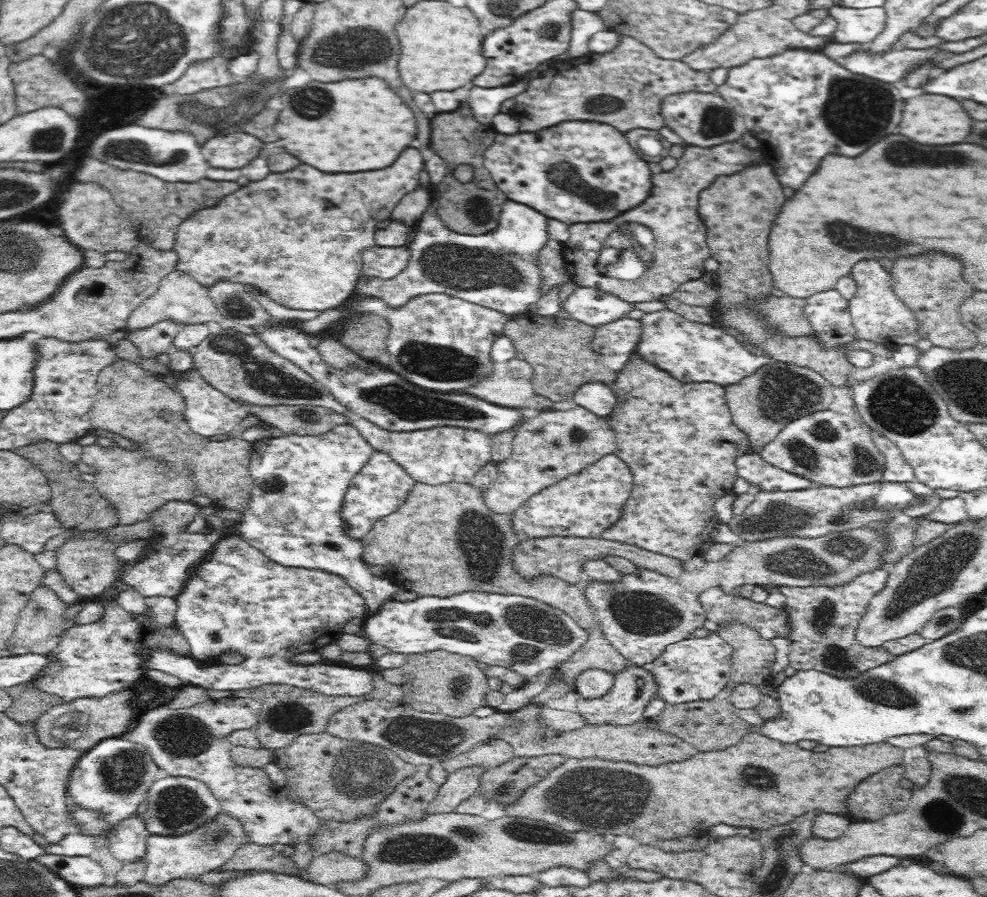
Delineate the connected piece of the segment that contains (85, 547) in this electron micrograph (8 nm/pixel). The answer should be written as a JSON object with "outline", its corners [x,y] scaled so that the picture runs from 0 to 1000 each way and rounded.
{"outline":[[[95,594],[75,600],[57,613],[57,635],[63,641],[65,649],[84,668],[101,664],[113,653],[116,645],[121,644],[119,635],[125,625],[113,619],[113,613],[119,608],[101,598],[95,599]]]}

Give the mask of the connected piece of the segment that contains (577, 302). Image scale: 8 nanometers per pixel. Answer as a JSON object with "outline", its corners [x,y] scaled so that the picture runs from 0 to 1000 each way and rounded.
{"outline":[[[584,320],[574,331],[572,344],[580,356],[602,365],[633,352],[642,344],[642,339],[609,329],[601,321]]]}

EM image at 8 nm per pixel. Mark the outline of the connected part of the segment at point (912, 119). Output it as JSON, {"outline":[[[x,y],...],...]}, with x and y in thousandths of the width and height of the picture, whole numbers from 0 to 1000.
{"outline":[[[944,105],[922,109],[916,116],[914,129],[912,129],[912,136],[910,136],[912,152],[916,152],[920,158],[930,161],[930,163],[963,163],[963,161],[971,161],[971,158],[977,158],[977,154],[981,152],[981,145],[983,145],[983,134],[975,125],[975,120],[963,109],[944,107]]]}

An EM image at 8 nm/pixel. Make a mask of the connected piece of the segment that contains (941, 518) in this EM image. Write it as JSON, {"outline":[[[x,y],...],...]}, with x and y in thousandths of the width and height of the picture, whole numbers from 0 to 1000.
{"outline":[[[958,544],[945,545],[954,556],[943,569],[940,580],[965,585],[980,577],[981,570],[978,565],[978,557],[974,553],[975,548],[969,548],[969,546],[960,546]]]}

